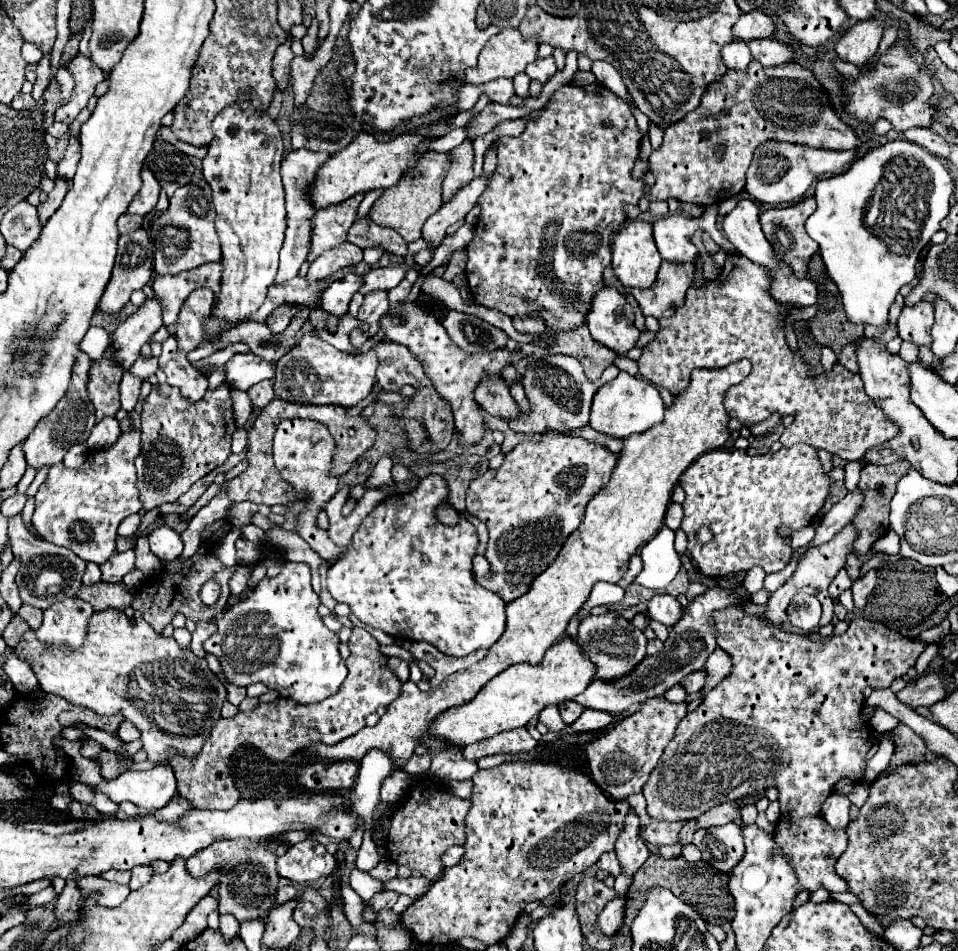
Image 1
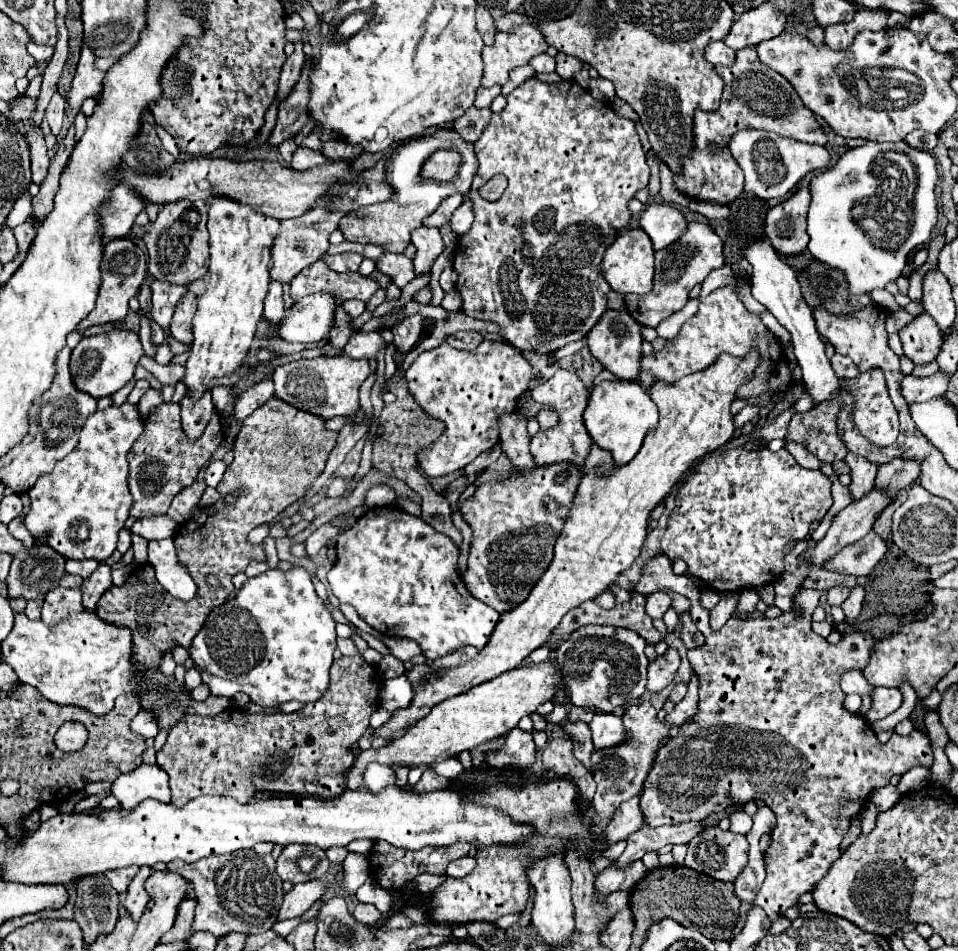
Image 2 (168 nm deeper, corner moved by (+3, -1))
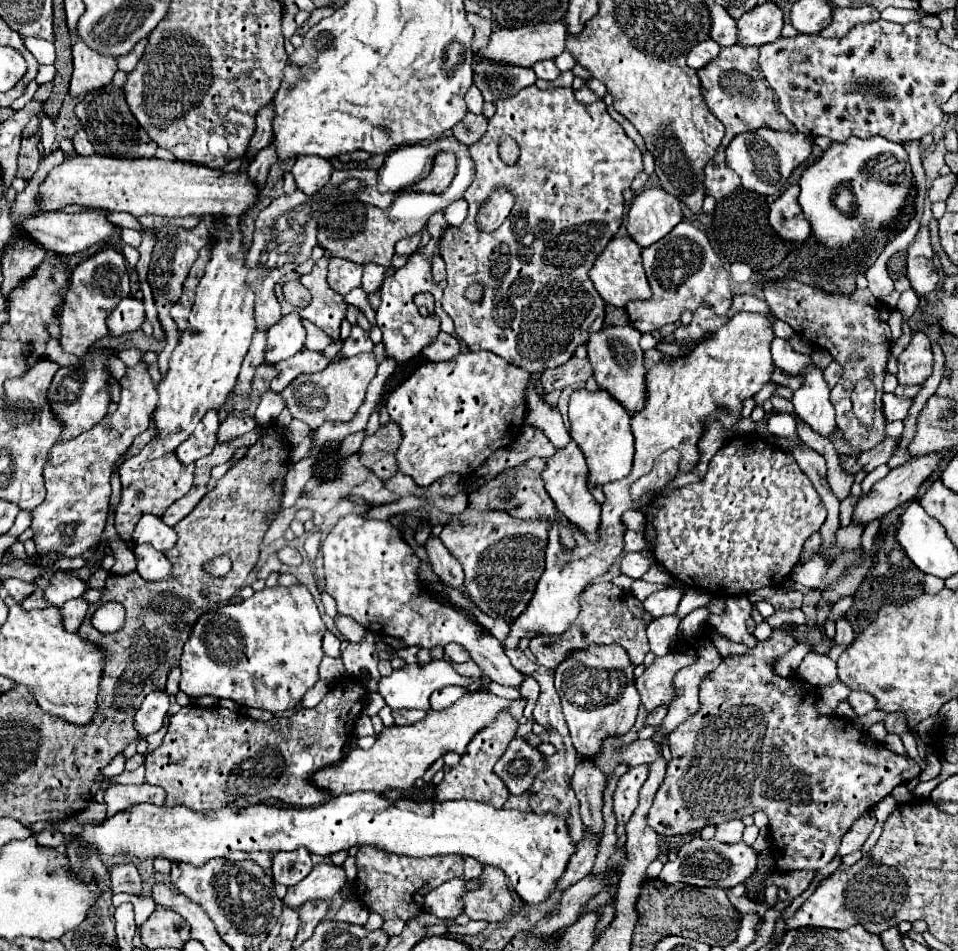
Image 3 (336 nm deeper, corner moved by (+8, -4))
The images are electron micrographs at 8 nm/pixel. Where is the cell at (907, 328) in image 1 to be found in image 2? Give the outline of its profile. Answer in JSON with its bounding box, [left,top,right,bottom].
[900,313,942,365]

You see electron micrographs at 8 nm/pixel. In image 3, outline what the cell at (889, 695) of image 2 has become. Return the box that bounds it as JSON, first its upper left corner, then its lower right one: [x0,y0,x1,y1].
[847,692,877,716]

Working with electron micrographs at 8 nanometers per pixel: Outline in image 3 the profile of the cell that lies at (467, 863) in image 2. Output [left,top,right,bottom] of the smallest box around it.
[463,858,483,880]

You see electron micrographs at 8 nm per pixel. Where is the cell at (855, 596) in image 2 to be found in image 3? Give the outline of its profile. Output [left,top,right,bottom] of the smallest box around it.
[829,614,855,660]

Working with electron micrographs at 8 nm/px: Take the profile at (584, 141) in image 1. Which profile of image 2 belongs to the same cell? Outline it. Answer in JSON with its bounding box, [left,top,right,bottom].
[452,79,650,355]

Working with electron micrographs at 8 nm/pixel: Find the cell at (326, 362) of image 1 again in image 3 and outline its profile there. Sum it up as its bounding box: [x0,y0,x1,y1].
[281,354,377,430]

